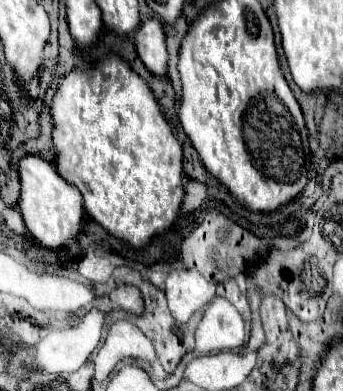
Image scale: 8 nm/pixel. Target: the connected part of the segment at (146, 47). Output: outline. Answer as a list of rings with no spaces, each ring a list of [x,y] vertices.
[[[147,18],[135,30],[135,48],[141,62],[155,76],[165,76],[167,72],[167,48],[163,24],[157,18]]]

